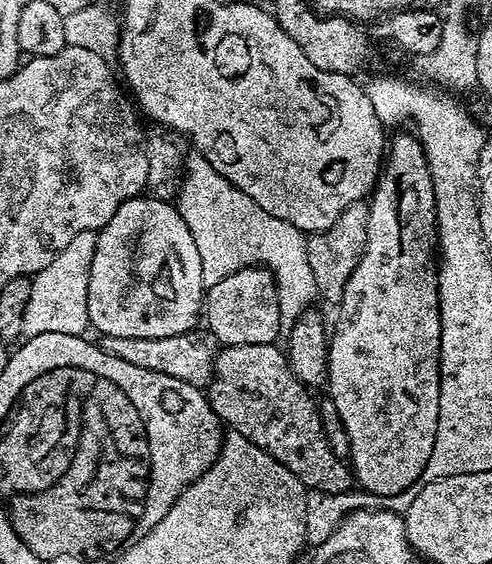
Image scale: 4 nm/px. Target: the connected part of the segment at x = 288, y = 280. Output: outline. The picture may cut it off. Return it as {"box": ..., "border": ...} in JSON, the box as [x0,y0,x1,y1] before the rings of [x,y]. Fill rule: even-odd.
{"box":[175,149,319,333],"border":[[[196,149],[190,152],[183,159],[184,175],[177,189],[175,206],[183,221],[187,221],[191,237],[195,237],[206,288],[244,267],[268,268],[271,265],[279,293],[281,330],[288,333],[297,323],[297,318],[319,299],[315,273],[311,273],[311,261],[307,261],[306,232],[295,229],[295,225],[287,221],[279,221],[279,217],[271,217],[267,209],[255,205],[247,193],[217,172],[203,152]]]}

